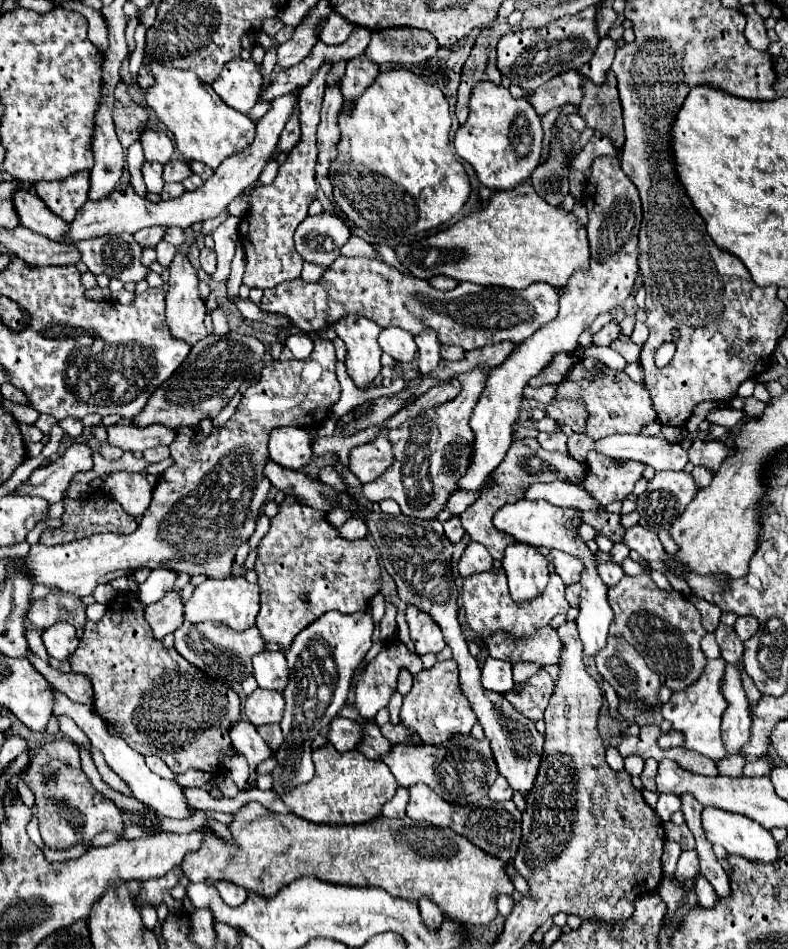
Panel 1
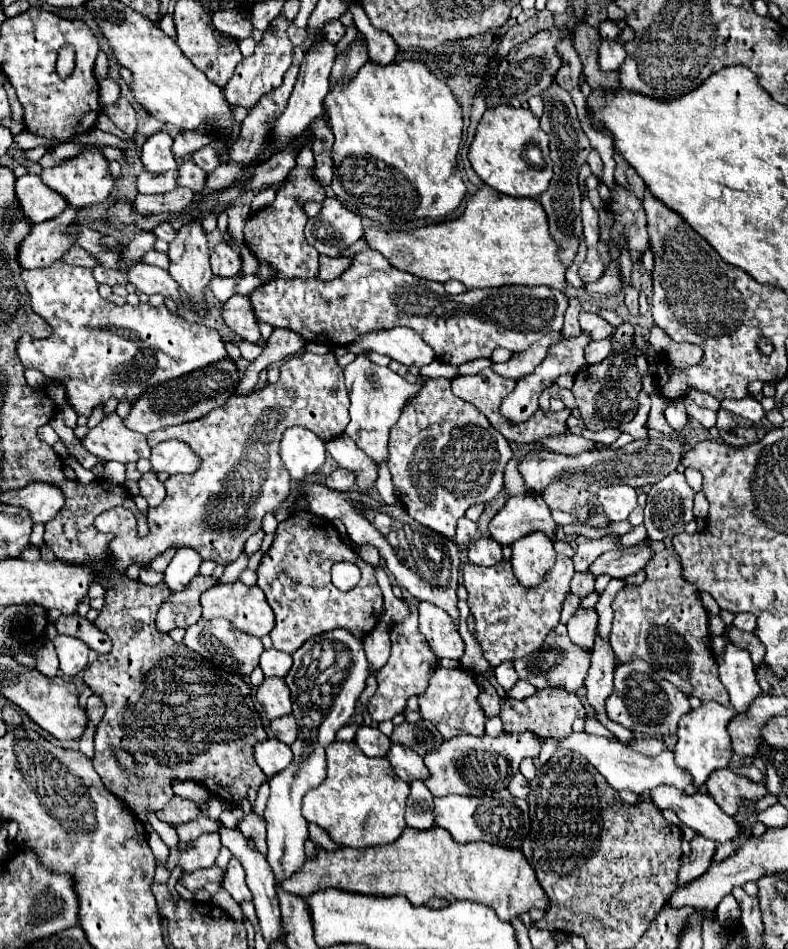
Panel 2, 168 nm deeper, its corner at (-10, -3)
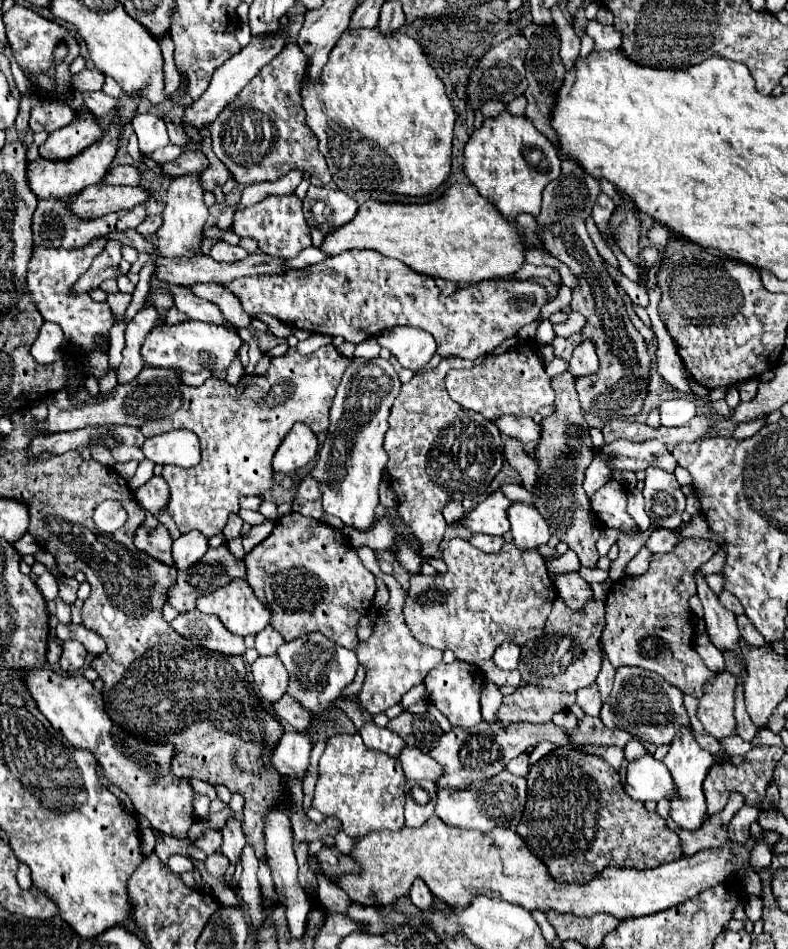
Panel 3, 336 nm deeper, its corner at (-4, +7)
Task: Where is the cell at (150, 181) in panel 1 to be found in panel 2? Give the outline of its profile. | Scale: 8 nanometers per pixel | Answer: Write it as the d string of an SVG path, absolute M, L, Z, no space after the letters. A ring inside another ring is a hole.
M155 132L153 136L149 136L147 142L143 144L143 154L141 154L143 168L151 174L173 170L177 166L177 160L171 154L171 144L173 138L167 132Z

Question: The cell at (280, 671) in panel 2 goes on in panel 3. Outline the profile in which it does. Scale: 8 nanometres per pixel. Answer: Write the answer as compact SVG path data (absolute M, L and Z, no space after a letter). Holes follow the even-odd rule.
M267 626L263 632L259 632L259 634L255 636L255 648L259 650L261 656L271 656L271 654L275 654L277 648L279 648L283 642L285 642L283 636L281 636L275 628L271 628L271 626Z

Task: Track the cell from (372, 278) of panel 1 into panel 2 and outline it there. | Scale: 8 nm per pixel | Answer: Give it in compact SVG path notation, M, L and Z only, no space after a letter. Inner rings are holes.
M369 250L367 254L357 254L351 266L335 280L321 282L319 278L311 280L269 280L261 284L251 294L251 304L255 318L267 322L273 328L287 328L303 336L307 342L329 344L329 346L347 346L359 334L391 330L395 326L413 328L437 354L441 362L463 364L475 358L489 358L495 348L507 348L509 352L523 352L537 340L541 340L551 330L563 328L563 314L567 310L567 296L549 286L501 286L501 288L483 288L483 290L465 290L463 294L447 294L443 284L423 280L409 272L393 268L383 254Z

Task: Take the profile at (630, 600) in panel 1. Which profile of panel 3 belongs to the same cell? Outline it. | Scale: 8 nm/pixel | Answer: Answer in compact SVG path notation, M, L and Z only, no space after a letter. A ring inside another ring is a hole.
M687 538L673 552L653 554L647 574L643 574L639 578L621 578L621 580L613 582L613 586L609 588L609 594L607 594L607 602L605 602L607 626L601 634L601 644L605 644L605 654L609 656L609 662L613 664L613 668L639 666L639 668L657 672L669 684L673 684L675 688L681 688L681 692L685 692L685 694L691 694L695 698L699 698L703 694L705 680L713 678L715 674L705 666L701 656L693 650L695 628L693 628L693 612L687 602L689 602L689 596L697 594L693 572L701 564L705 564L717 550L719 550L719 546L713 540Z

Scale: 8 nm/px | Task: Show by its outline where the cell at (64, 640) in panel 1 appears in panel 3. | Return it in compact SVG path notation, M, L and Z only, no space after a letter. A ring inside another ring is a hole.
M69 640L63 644L63 656L61 656L59 664L67 674L73 674L73 672L79 672L83 668L85 658L87 658L85 648L79 642Z

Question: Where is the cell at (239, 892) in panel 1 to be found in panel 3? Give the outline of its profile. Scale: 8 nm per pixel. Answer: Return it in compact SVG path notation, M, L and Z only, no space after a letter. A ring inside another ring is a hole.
M233 816L227 818L227 824L225 828L221 830L223 832L223 846L221 846L221 852L229 858L231 864L237 864L239 862L239 854L245 846L245 834L243 834L243 828L241 828L241 822L235 820Z

